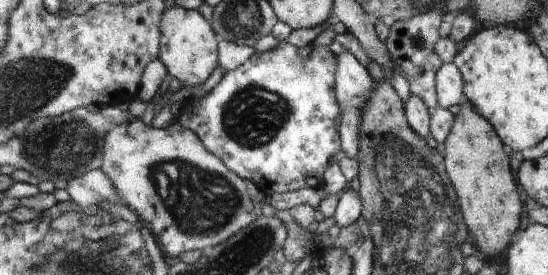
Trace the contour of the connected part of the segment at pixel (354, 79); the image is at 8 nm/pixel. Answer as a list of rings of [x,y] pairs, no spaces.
[[[346,50],[337,55],[336,89],[342,116],[338,131],[341,150],[347,158],[357,158],[362,109],[369,99],[368,94],[373,92],[374,85],[368,69],[363,67],[352,53]]]

